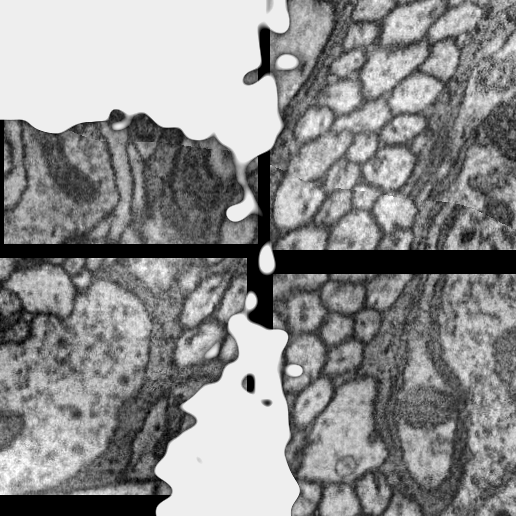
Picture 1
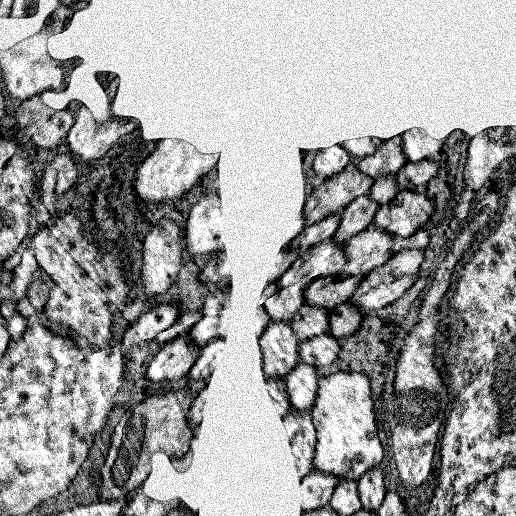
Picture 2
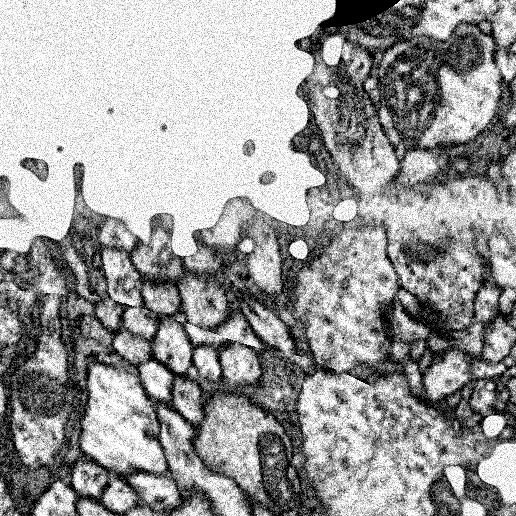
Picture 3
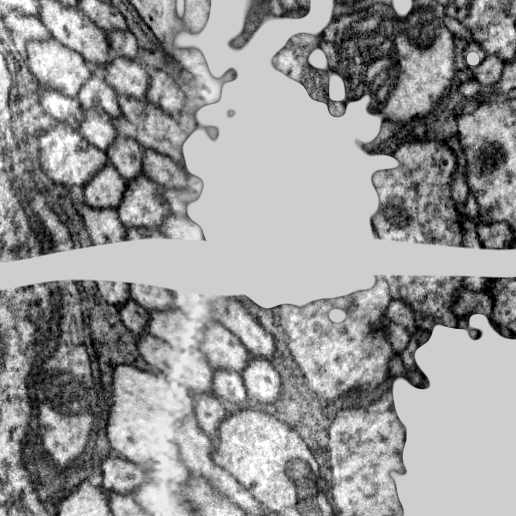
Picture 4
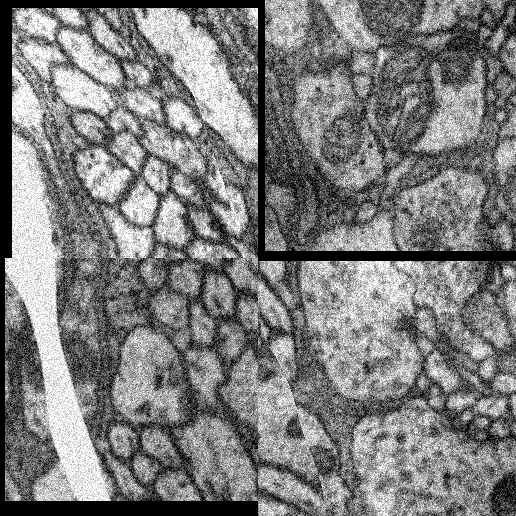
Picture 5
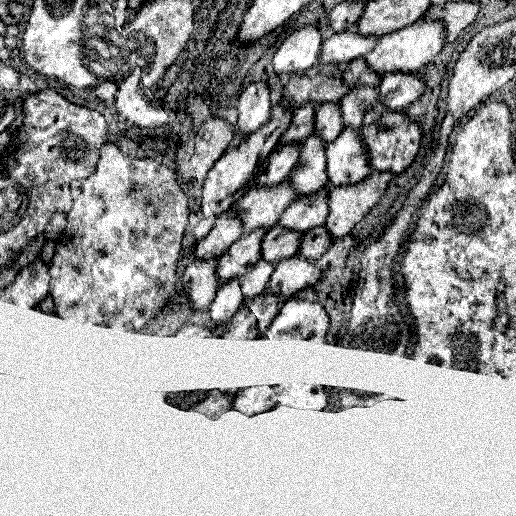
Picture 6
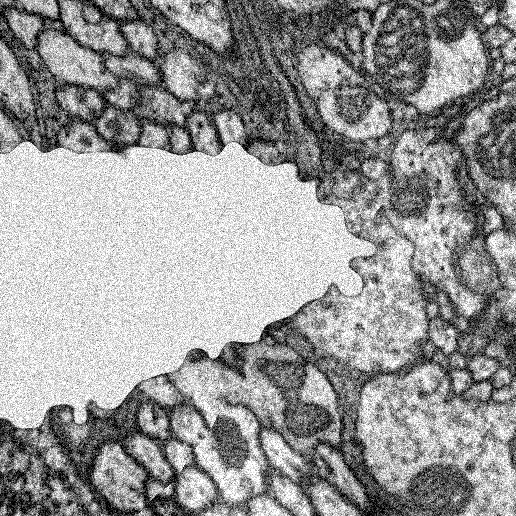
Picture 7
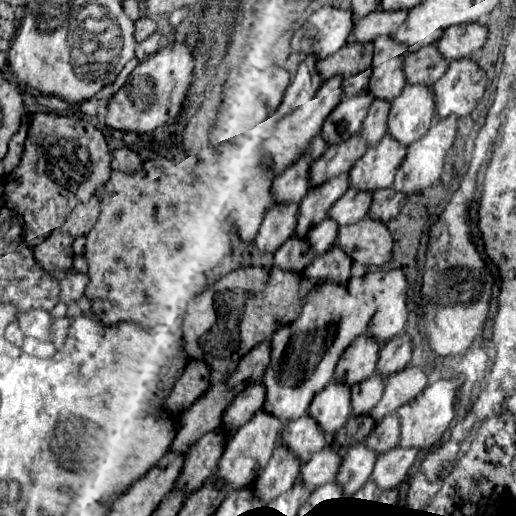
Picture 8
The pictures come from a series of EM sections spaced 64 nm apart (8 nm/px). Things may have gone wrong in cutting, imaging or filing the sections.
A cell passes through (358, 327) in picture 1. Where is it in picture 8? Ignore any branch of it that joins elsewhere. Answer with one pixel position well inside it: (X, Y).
(387, 203)

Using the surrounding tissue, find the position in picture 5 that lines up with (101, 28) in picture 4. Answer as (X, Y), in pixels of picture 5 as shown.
(122, 63)

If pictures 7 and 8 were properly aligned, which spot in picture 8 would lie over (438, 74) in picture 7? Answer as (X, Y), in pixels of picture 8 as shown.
(57, 63)

